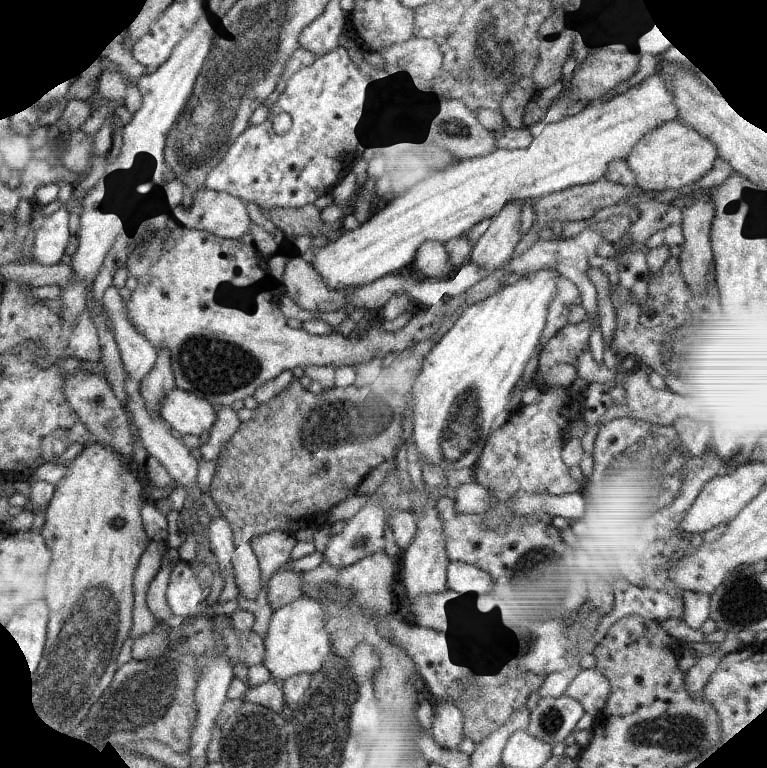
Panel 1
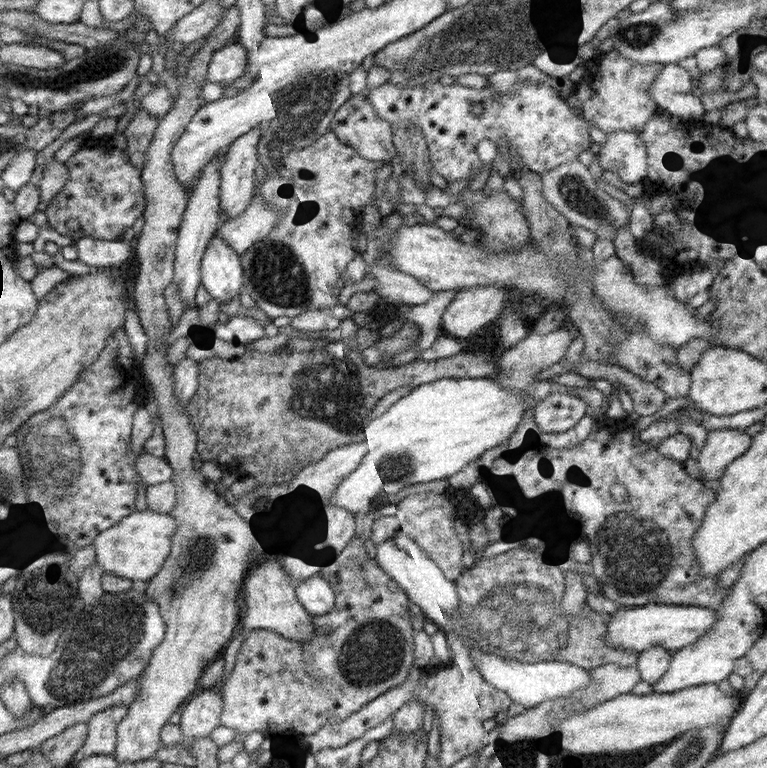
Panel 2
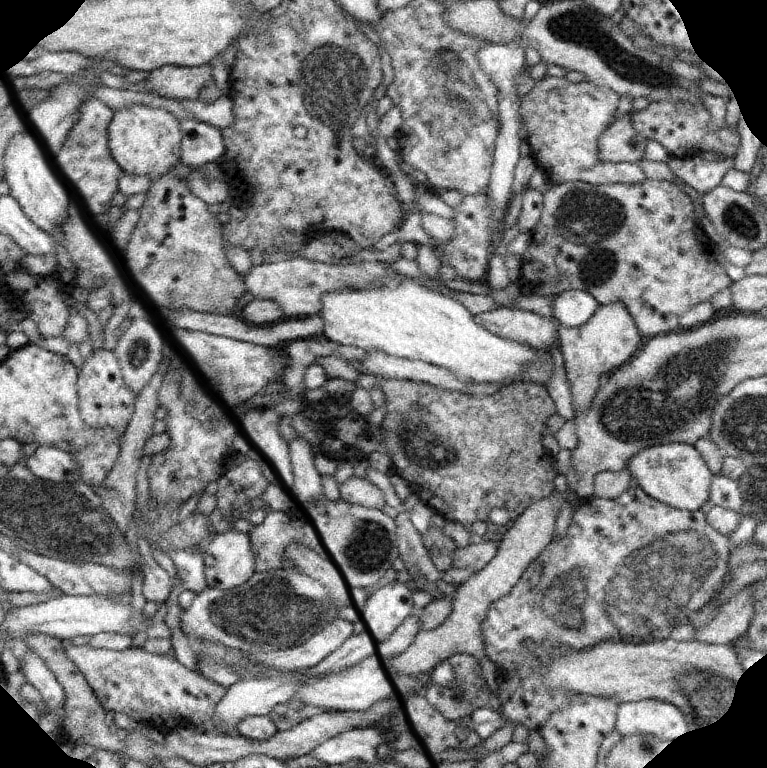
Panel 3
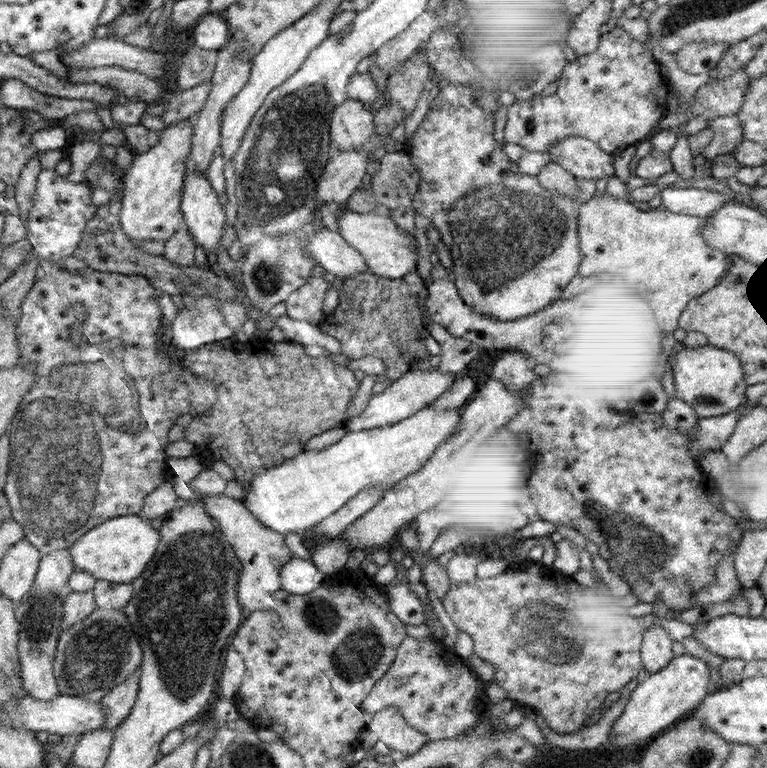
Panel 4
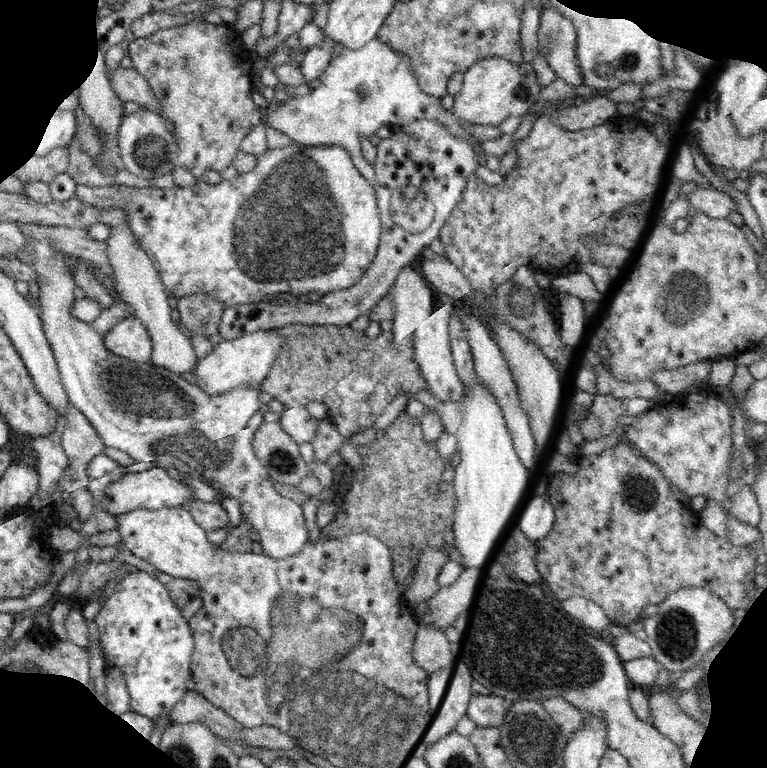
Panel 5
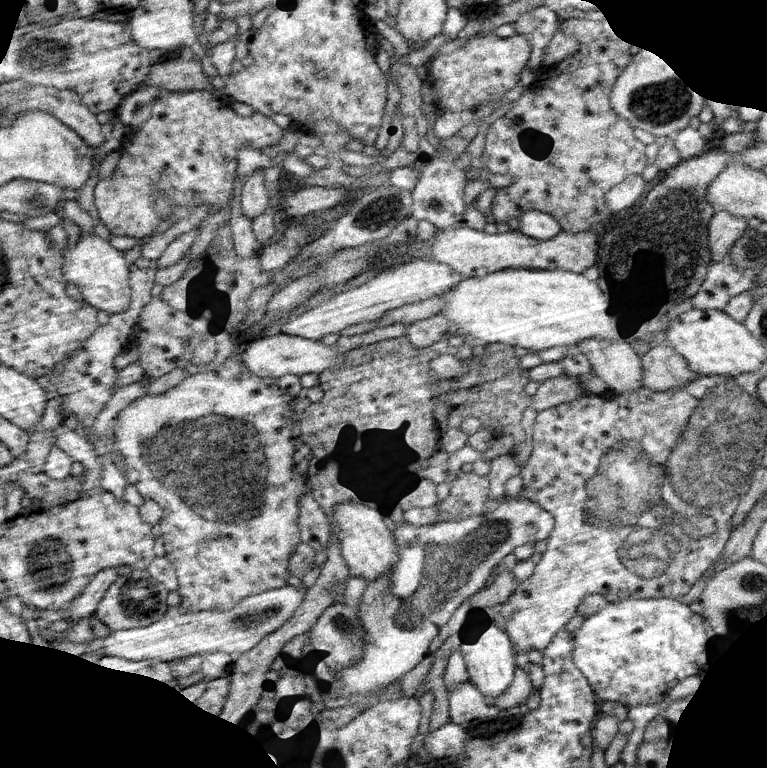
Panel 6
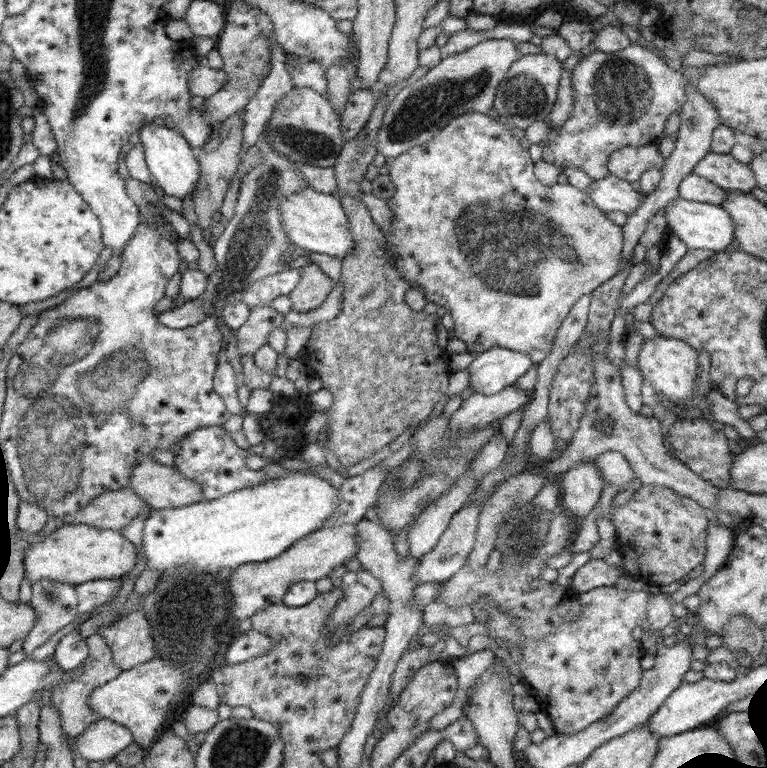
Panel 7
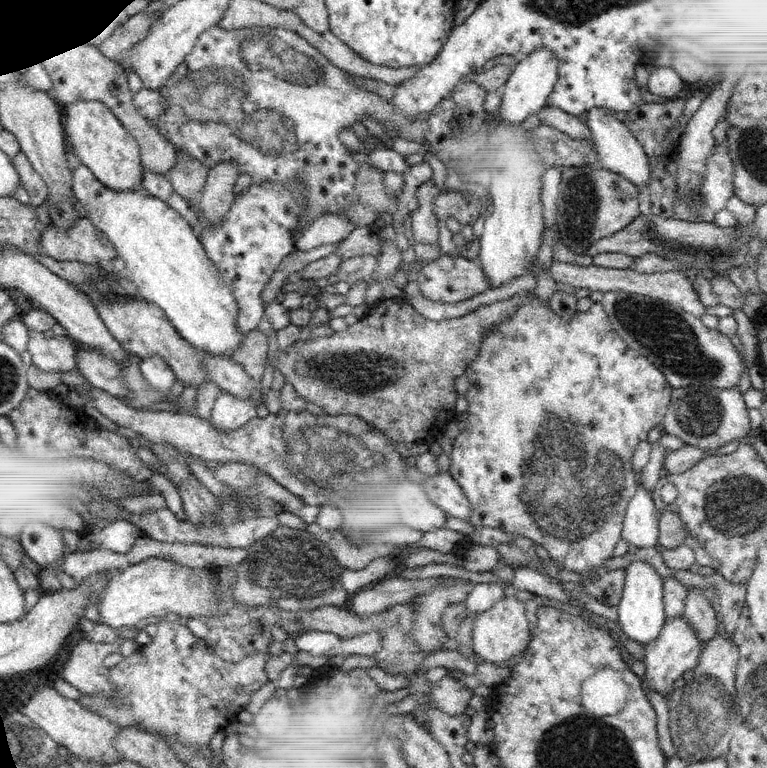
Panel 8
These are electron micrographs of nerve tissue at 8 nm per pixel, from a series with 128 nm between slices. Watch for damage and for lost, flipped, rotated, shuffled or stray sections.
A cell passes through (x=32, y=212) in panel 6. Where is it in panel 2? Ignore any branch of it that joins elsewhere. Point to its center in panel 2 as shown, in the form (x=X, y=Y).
(x=722, y=447)

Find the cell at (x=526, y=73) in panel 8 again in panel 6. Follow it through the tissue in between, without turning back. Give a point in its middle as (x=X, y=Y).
(x=490, y=659)

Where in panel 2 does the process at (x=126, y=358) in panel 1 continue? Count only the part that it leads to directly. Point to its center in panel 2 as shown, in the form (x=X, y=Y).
(x=237, y=175)

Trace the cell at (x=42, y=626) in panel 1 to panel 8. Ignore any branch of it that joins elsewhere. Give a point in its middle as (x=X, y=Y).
(x=155, y=60)

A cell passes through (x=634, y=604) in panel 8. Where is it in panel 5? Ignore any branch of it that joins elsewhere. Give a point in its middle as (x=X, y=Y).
(x=354, y=19)

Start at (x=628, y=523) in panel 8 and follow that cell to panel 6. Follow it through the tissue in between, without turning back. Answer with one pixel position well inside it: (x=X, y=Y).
(x=79, y=448)

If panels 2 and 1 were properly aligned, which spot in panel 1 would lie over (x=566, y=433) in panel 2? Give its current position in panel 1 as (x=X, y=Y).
(x=569, y=303)

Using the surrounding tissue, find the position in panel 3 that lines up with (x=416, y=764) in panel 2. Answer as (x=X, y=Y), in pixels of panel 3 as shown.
(x=631, y=113)

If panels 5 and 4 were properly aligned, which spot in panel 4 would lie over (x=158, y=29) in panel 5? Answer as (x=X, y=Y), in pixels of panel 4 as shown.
(x=642, y=46)

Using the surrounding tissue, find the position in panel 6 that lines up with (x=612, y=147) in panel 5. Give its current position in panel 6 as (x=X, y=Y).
(x=143, y=152)

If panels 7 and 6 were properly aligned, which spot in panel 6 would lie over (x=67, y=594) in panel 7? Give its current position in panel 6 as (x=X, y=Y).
(x=757, y=313)

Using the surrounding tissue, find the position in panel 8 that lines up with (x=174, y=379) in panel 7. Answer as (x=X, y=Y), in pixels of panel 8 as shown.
(x=315, y=186)

